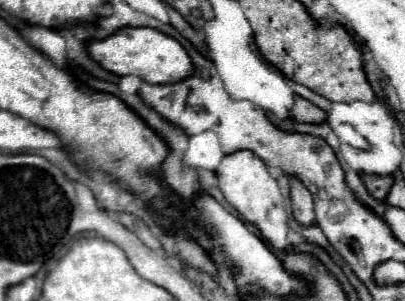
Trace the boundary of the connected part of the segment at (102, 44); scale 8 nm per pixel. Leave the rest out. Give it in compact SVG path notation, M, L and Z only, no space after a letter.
M121 28L107 38L89 40L85 48L103 70L117 76L133 74L149 84L171 84L193 74L193 64L185 48L171 36L165 36L153 28Z

